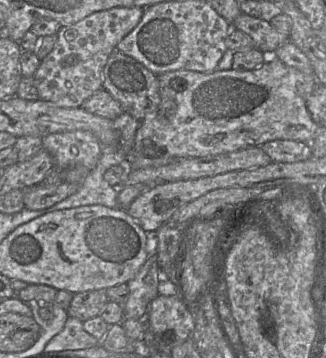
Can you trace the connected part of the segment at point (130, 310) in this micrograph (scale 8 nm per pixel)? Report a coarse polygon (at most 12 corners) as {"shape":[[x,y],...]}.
{"shape":[[156,253],[127,284],[123,319],[144,320],[159,295]]}

